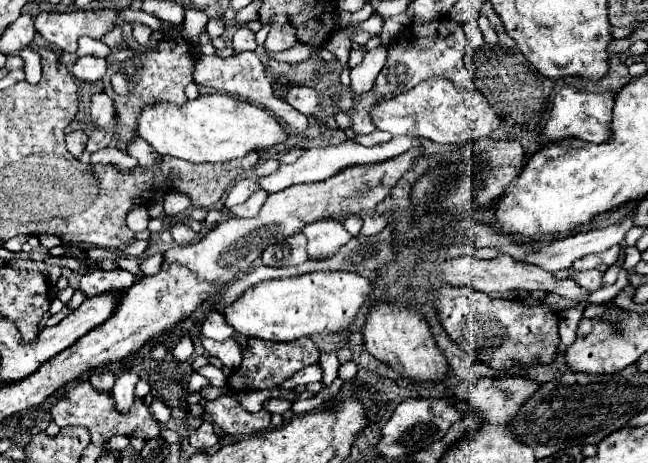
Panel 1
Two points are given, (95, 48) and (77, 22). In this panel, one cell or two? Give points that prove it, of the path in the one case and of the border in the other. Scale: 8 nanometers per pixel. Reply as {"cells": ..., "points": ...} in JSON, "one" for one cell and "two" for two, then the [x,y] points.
{"cells":"two","points":[[76,52],[78,41],[83,36],[88,36],[92,39],[102,40]]}

